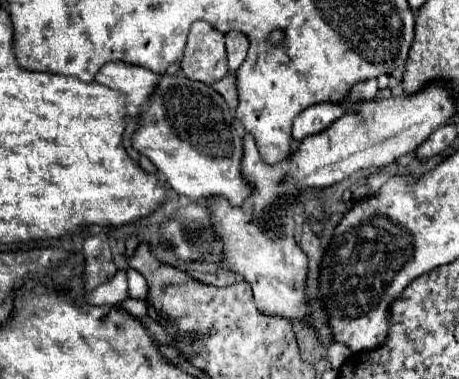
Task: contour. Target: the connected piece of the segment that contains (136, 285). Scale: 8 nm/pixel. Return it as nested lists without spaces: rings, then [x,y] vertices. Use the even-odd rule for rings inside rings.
[[[128,268],[128,294],[130,294],[130,298],[140,298],[140,300],[148,298],[146,278],[132,268]]]

